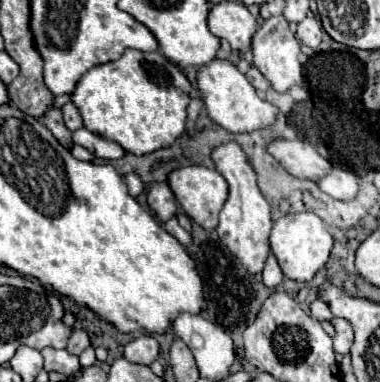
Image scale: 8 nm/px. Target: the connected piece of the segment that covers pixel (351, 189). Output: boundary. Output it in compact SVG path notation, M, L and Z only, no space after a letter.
M331 168L331 172L327 176L323 176L323 180L317 180L317 186L339 200L351 200L353 196L357 196L357 188L359 188L359 178L349 172L349 170L341 170L341 168Z

